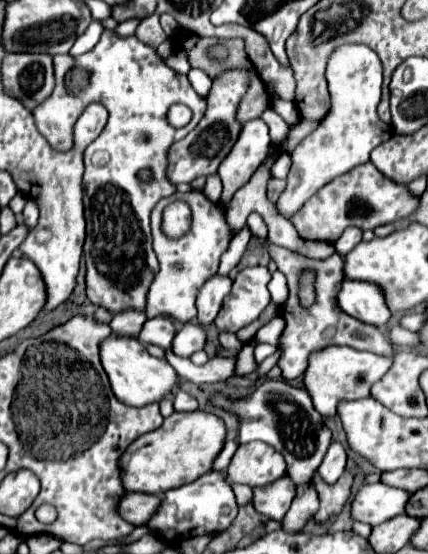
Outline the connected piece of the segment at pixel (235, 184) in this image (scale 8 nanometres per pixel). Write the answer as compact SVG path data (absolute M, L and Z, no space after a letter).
M261 118L243 124L243 134L235 142L233 150L219 166L219 176L223 180L223 196L219 206L227 208L231 196L251 178L251 174L265 160L271 146L269 128Z

